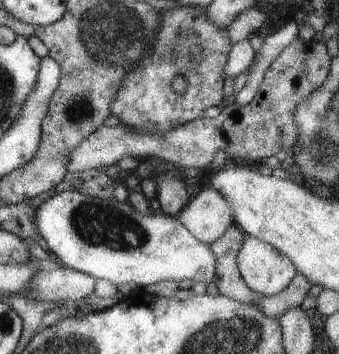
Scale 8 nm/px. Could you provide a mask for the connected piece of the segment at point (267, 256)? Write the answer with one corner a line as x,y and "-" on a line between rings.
247,235
237,254
237,265
247,287
265,297
274,297
281,293
298,273
296,265
290,261
290,257
283,256
270,243

